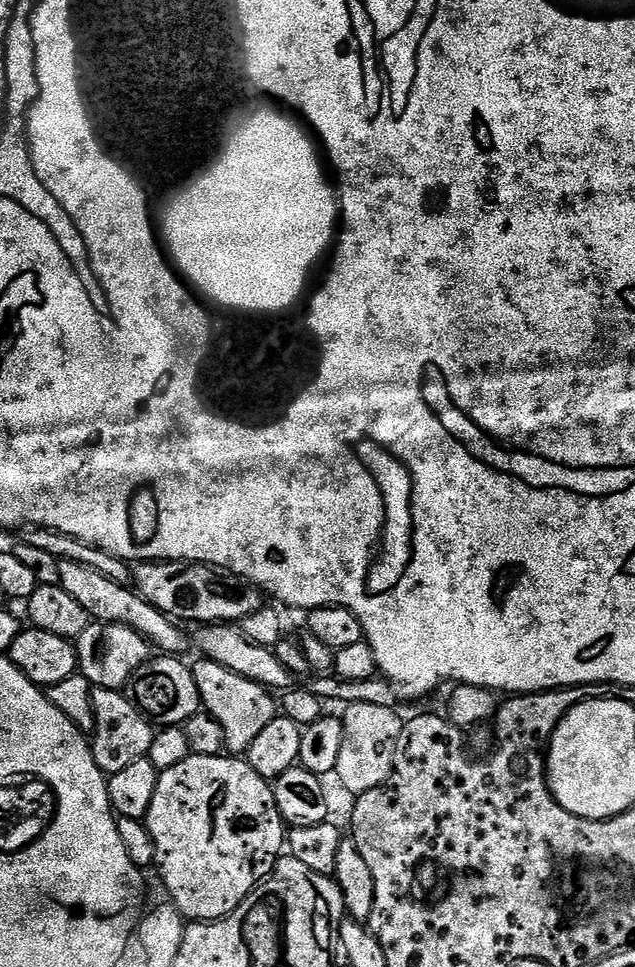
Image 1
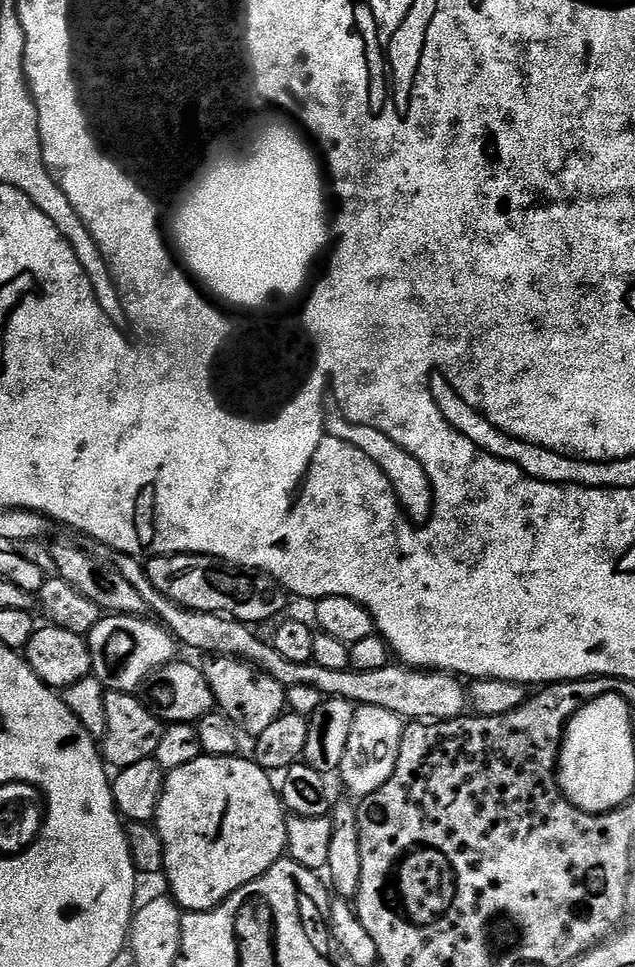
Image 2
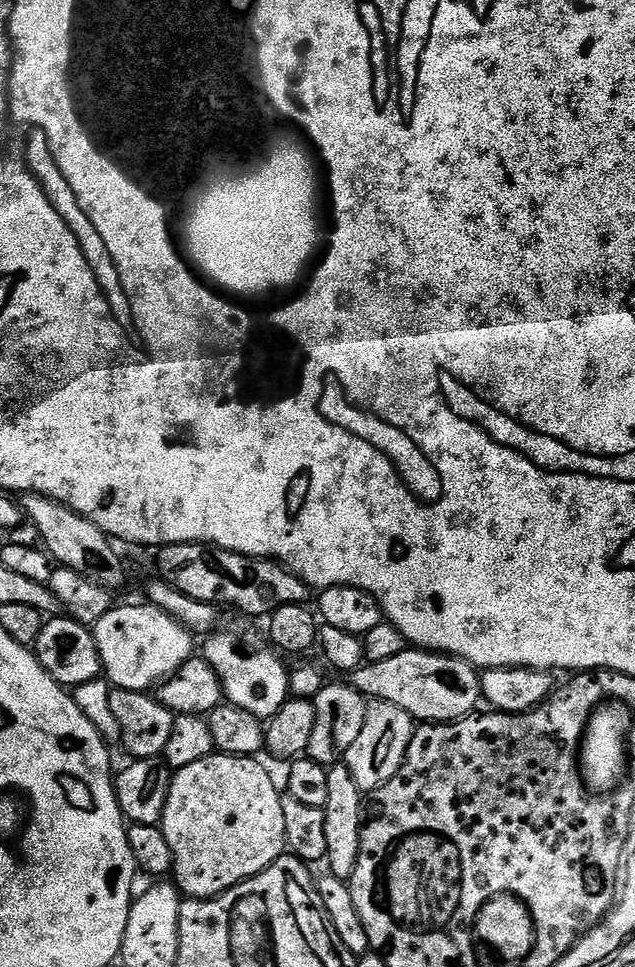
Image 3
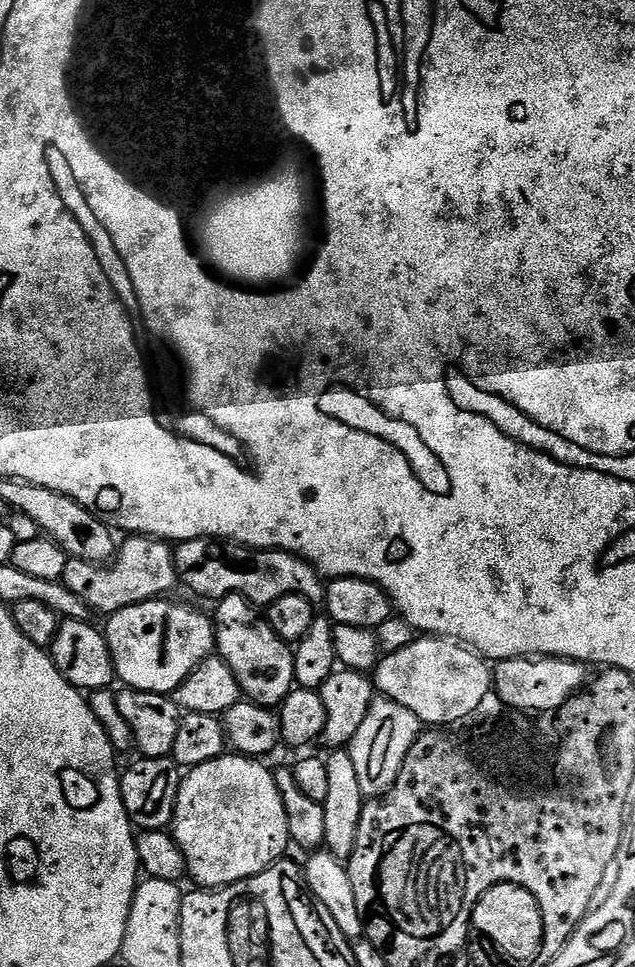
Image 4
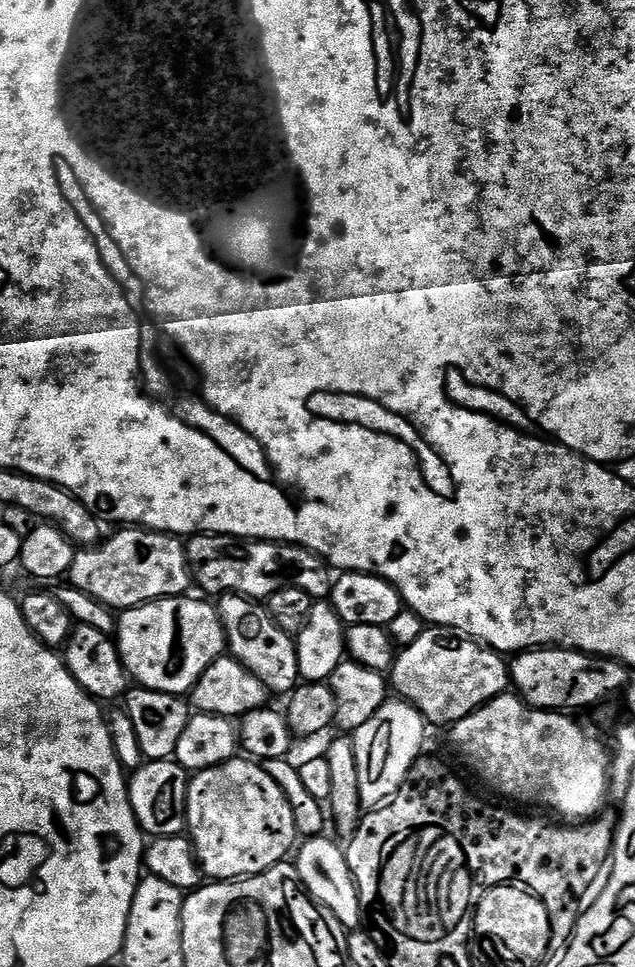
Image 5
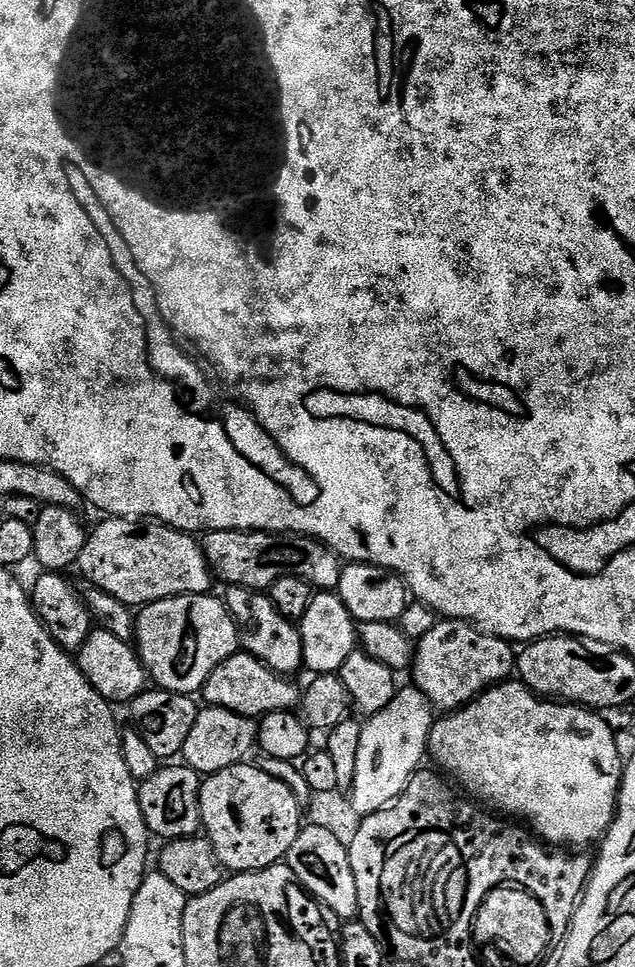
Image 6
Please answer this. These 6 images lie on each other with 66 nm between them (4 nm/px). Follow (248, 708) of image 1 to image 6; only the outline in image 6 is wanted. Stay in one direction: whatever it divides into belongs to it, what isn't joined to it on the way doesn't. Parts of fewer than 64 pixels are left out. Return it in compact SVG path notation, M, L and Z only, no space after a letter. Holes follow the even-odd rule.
M235 586L227 589L222 599L228 605L228 613L236 623L236 633L240 636L240 648L257 656L270 670L280 673L285 678L295 677L296 671L304 668L302 638L300 629L293 621L284 617L275 606L270 595L263 591L252 592L249 588Z

